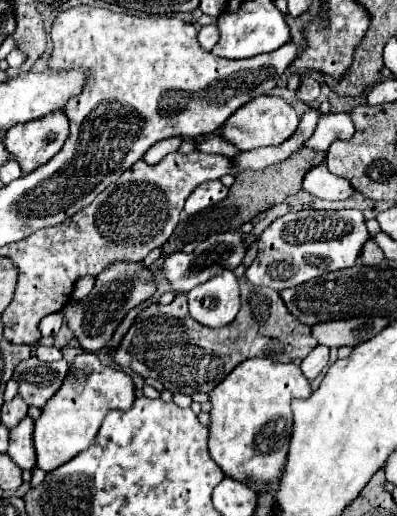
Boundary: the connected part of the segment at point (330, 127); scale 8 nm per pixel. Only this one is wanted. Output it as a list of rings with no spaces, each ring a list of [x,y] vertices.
[[[323,114],[313,136],[303,144],[305,148],[327,152],[335,140],[351,140],[355,126],[351,124],[349,114]]]

